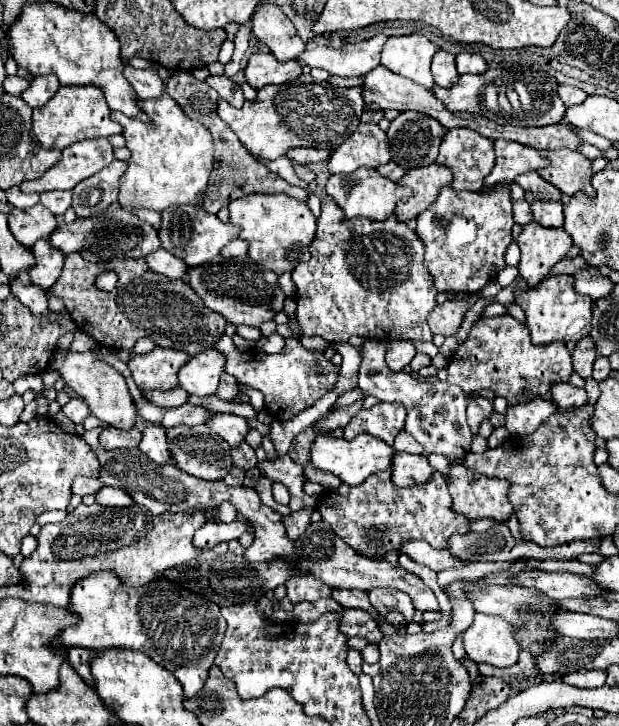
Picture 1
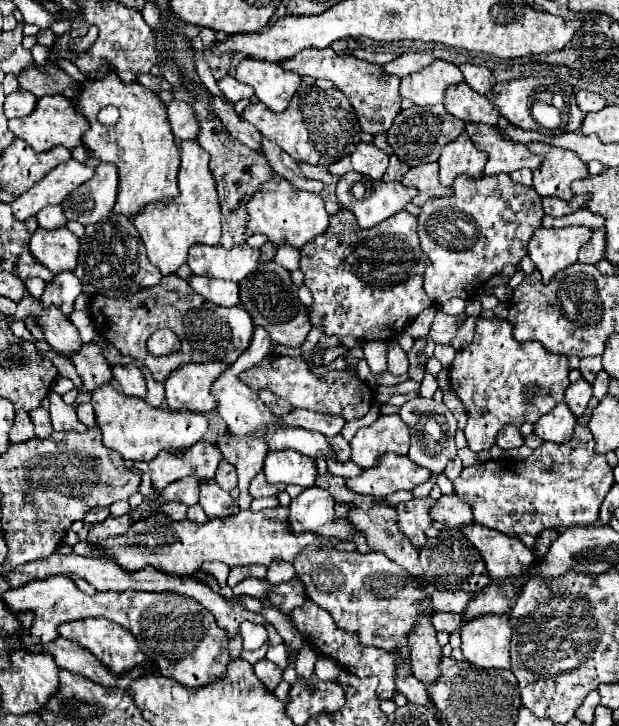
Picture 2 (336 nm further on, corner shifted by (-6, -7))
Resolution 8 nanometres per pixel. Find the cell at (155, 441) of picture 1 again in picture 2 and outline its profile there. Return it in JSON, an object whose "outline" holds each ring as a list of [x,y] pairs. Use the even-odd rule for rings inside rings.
{"outline":[[[209,480],[209,482],[201,484],[199,504],[203,506],[203,510],[209,518],[219,518],[221,520],[221,518],[233,516],[233,498],[229,496],[229,492],[221,490],[215,480]]]}

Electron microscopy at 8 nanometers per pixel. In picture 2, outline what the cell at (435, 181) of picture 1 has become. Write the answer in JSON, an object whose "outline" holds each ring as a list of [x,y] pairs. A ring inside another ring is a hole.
{"outline":[[[433,162],[433,164],[419,164],[403,176],[403,180],[401,180],[403,186],[413,186],[419,190],[419,196],[413,200],[417,206],[423,206],[425,200],[429,200],[429,198],[453,194],[453,188],[447,188],[439,182],[437,172],[439,172],[439,164]]]}

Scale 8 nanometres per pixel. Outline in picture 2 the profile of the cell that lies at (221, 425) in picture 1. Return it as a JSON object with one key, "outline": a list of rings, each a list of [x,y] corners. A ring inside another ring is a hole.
{"outline":[[[293,450],[269,452],[263,472],[269,484],[297,484],[311,488],[317,480],[317,462]]]}

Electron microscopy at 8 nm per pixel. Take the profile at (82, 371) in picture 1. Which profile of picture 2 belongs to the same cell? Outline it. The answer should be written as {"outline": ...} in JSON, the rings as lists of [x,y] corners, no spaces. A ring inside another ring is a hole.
{"outline":[[[103,386],[93,392],[91,404],[95,408],[97,426],[103,432],[103,444],[111,450],[117,450],[125,460],[131,462],[153,460],[161,450],[181,454],[197,444],[207,432],[207,418],[203,414],[153,408],[143,398],[119,394],[111,386]]]}

